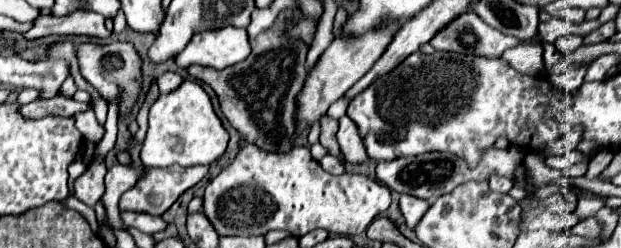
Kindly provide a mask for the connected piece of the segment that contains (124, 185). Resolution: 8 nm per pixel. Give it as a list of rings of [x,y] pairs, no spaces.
[[[114,164],[110,168],[110,174],[106,176],[106,192],[104,192],[104,198],[100,200],[104,204],[104,210],[106,210],[107,221],[112,228],[118,228],[118,230],[127,230],[127,226],[122,224],[120,220],[120,210],[118,210],[118,200],[120,196],[132,188],[138,178],[140,178],[142,170],[140,168],[134,168],[134,166],[122,166],[122,164]]]

